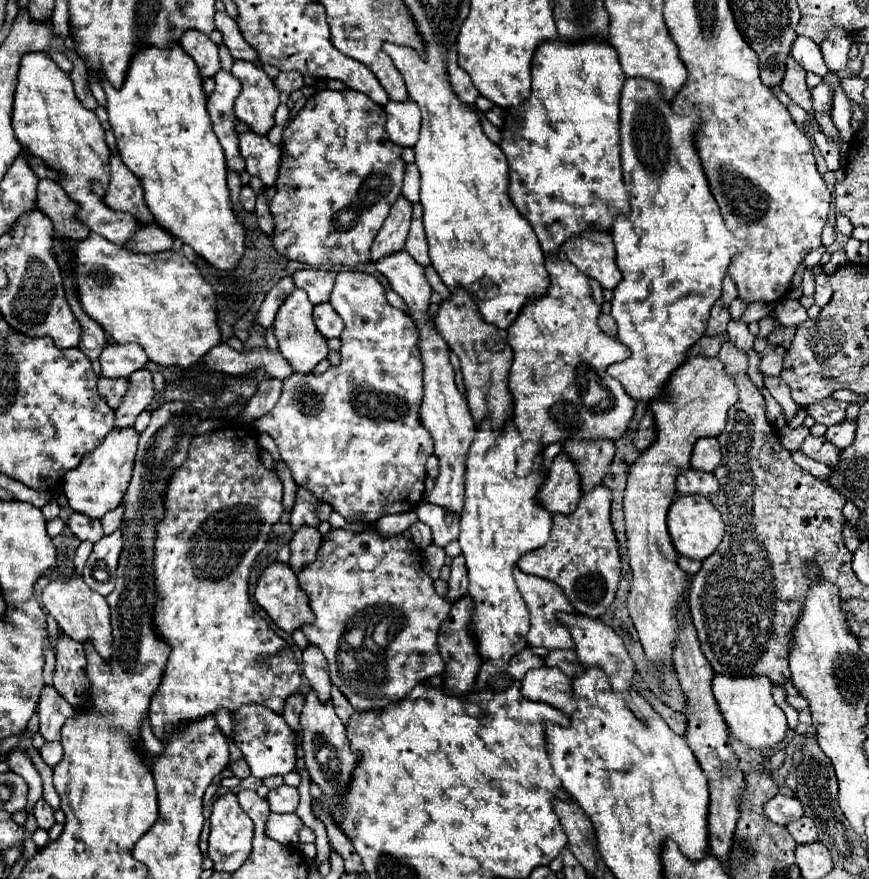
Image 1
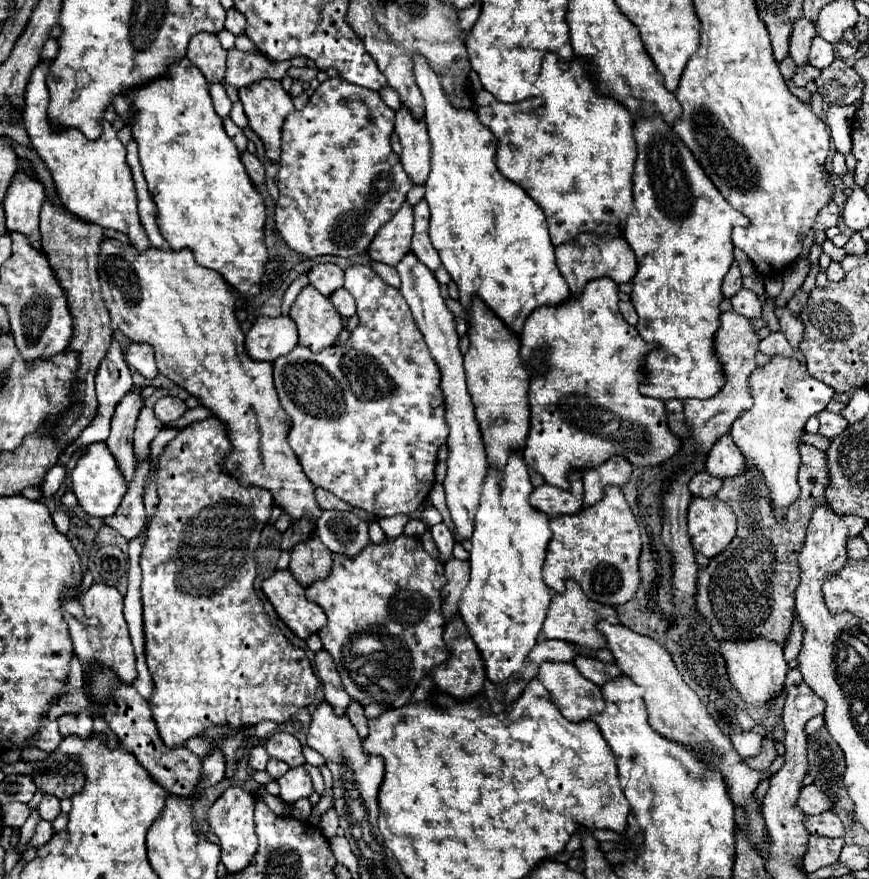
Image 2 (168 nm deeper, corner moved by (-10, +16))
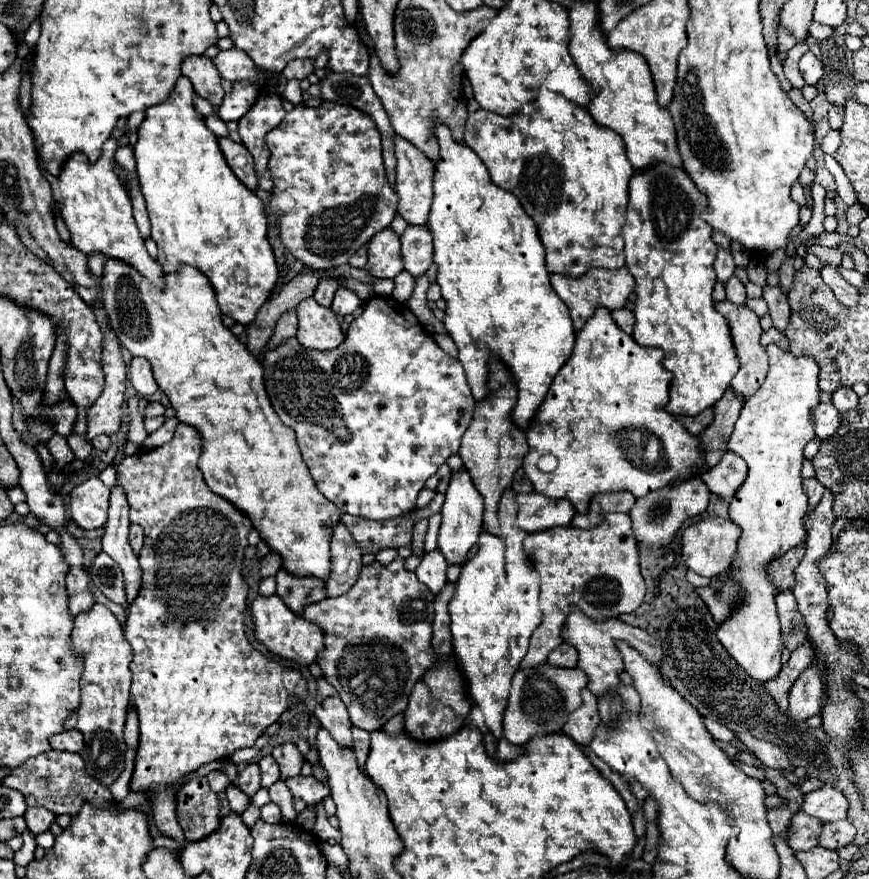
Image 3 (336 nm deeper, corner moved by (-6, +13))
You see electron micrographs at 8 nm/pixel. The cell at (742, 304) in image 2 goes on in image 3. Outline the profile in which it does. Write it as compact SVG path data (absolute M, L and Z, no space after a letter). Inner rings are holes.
M732 275L726 281L726 299L732 303L738 303L738 305L744 305L744 301L746 301L746 289L736 275Z

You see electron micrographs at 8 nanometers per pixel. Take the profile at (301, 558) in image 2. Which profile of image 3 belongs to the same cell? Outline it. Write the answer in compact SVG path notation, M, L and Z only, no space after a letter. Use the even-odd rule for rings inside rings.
M282 569L278 571L276 581L278 581L276 593L286 603L286 607L290 607L290 611L294 611L296 615L302 615L302 609L306 605L318 603L326 597L326 585L322 585L322 581L318 579L290 577L290 573Z

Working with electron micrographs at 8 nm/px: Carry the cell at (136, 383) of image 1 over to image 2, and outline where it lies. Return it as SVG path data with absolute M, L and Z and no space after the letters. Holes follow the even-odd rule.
M134 386L116 406L114 416L112 416L112 428L110 436L106 440L110 452L118 460L118 466L126 478L126 482L132 482L134 476L134 452L132 452L132 434L134 426L138 420L140 410L144 408L144 398L142 398L142 386Z

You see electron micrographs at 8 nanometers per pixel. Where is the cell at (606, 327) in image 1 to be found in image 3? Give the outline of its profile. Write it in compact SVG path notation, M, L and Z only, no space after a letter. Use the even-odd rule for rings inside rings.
M628 309L612 311L612 319L624 333L628 333L628 335L632 333L632 327L634 327L634 313L632 311L628 311Z

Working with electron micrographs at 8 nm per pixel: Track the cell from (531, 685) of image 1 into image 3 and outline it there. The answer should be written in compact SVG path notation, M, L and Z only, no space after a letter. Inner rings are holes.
M584 689L582 691L582 705L568 717L568 723L564 725L564 733L568 737L572 737L578 745L590 745L590 739L596 731L596 727L600 725L600 717L598 717L598 703L596 697Z

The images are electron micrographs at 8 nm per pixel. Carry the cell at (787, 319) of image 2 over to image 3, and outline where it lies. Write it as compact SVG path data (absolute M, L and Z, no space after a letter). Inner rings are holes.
M766 285L762 289L762 299L768 303L768 313L772 317L772 323L778 331L784 331L790 321L790 307L788 297L780 289L780 285Z

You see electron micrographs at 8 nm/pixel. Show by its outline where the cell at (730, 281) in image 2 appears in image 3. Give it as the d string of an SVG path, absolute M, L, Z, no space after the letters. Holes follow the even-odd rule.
M718 247L716 261L714 261L714 271L716 271L718 281L720 281L720 283L726 283L726 281L730 279L730 275L734 275L734 269L736 269L736 263L734 263L730 251Z

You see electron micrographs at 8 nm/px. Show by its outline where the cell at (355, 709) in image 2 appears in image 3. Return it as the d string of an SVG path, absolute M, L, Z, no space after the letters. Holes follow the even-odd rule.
M352 727L352 735L354 735L354 753L356 753L356 759L358 759L358 767L364 769L366 755L370 751L370 733L362 731L358 727Z

